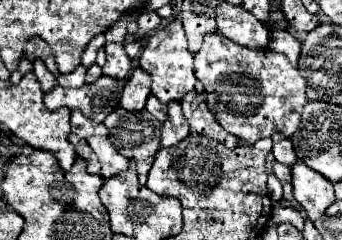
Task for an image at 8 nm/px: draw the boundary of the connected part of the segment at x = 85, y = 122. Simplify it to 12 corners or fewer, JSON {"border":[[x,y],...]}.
{"border":[[72,111],[72,133],[82,139],[108,135],[104,123],[92,121],[82,111]]}

